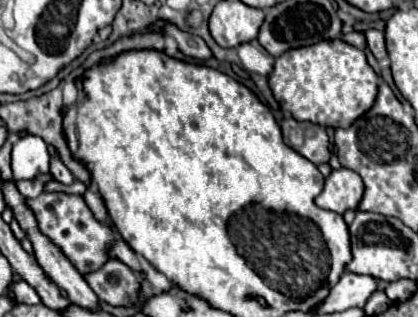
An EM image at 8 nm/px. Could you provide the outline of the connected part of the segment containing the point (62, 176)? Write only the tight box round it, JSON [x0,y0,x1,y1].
[50,151,72,185]

